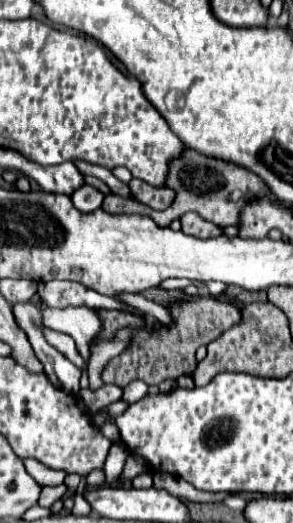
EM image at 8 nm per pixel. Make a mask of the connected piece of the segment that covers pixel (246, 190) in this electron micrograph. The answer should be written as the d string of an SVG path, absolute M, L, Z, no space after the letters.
M187 149L185 157L181 157L181 161L173 161L173 173L169 173L169 187L175 189L177 195L175 195L173 205L167 207L165 211L151 213L151 207L141 205L135 199L125 199L125 197L119 197L119 195L113 195L113 193L105 197L103 209L107 213L139 213L139 215L147 215L161 227L167 227L173 219L179 219L187 211L195 211L203 219L207 219L207 221L211 221L211 223L215 223L219 227L225 227L225 225L237 225L239 211L241 211L241 205L245 201L251 201L253 197L269 193L265 183L257 175L249 173L247 169L241 169L237 165L229 165L225 161L213 161L209 157L201 157L193 149Z

